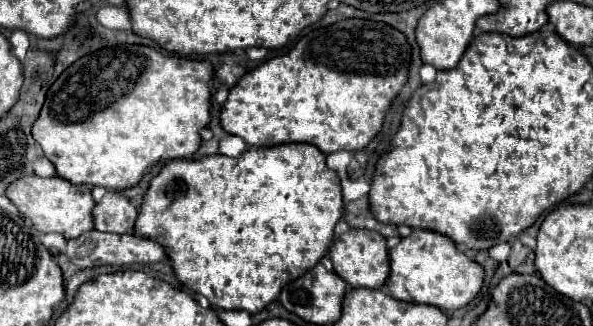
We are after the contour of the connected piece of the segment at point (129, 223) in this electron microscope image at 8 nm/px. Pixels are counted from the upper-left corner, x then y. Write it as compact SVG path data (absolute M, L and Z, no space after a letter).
M107 190L103 200L95 206L95 230L99 232L115 232L125 234L133 232L137 220L137 208L119 192Z

